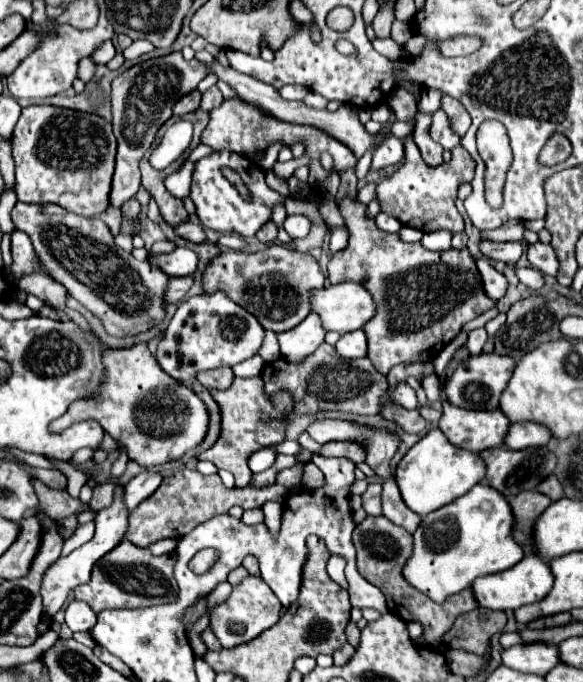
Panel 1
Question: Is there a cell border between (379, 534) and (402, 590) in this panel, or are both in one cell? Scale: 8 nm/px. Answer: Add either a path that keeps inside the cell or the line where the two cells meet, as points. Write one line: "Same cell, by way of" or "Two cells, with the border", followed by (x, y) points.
Same cell, by way of (394, 563)

